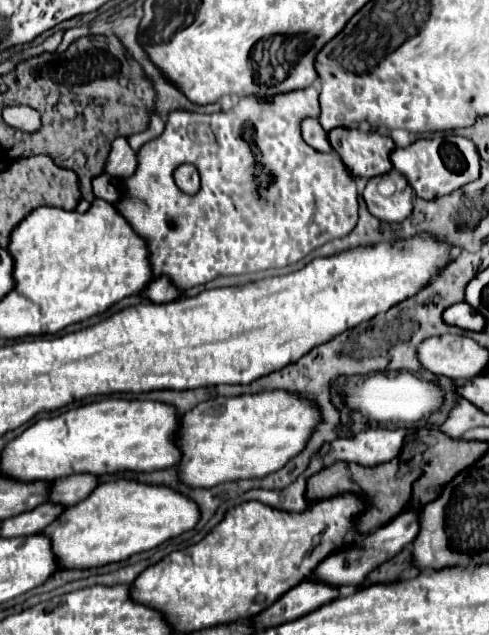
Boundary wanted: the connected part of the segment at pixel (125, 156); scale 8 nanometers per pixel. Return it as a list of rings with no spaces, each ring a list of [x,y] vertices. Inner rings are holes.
[[[117,138],[113,142],[113,148],[111,148],[111,154],[109,154],[105,172],[109,176],[115,176],[115,178],[129,178],[129,176],[135,174],[135,170],[137,170],[137,156],[135,156],[135,152],[127,144],[127,138]]]

